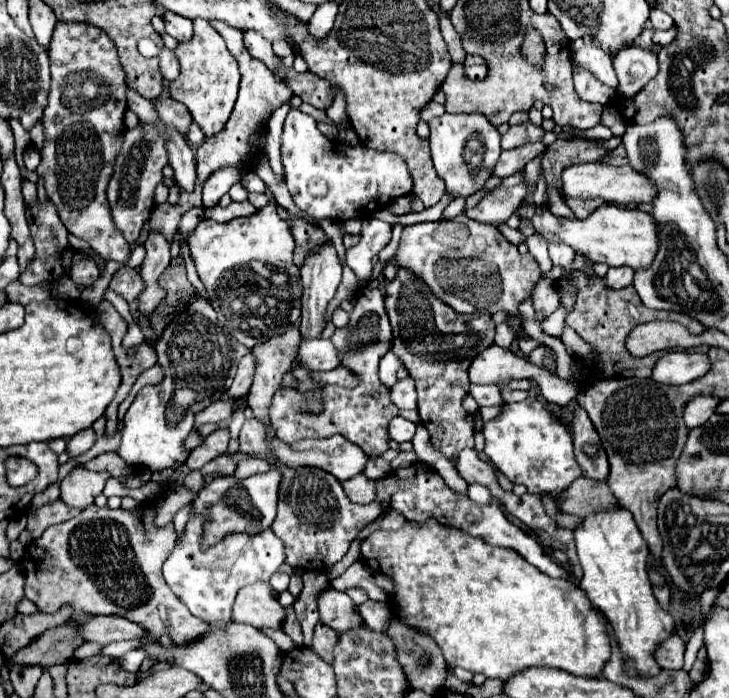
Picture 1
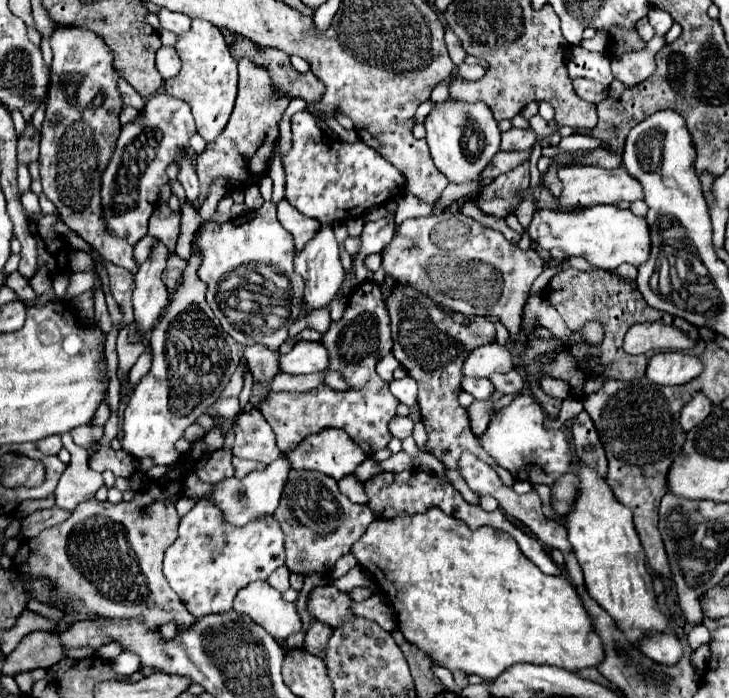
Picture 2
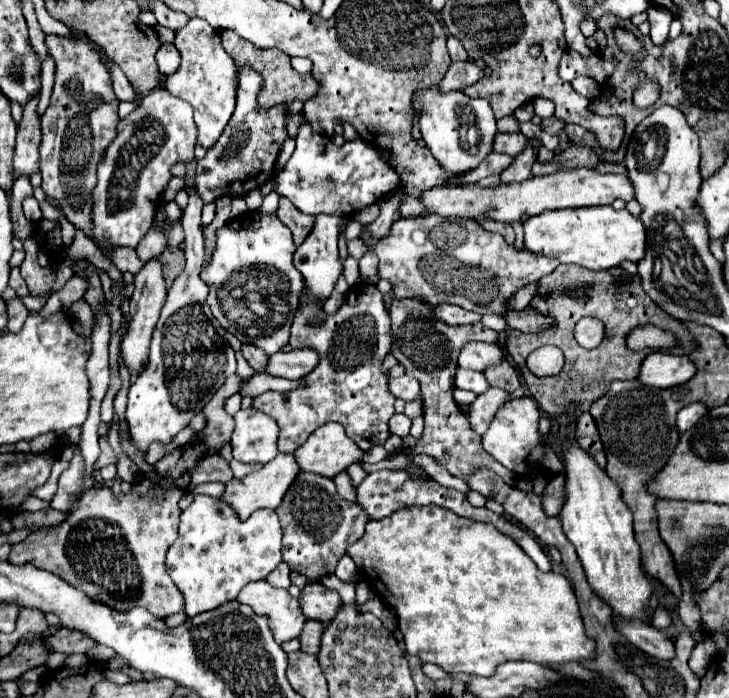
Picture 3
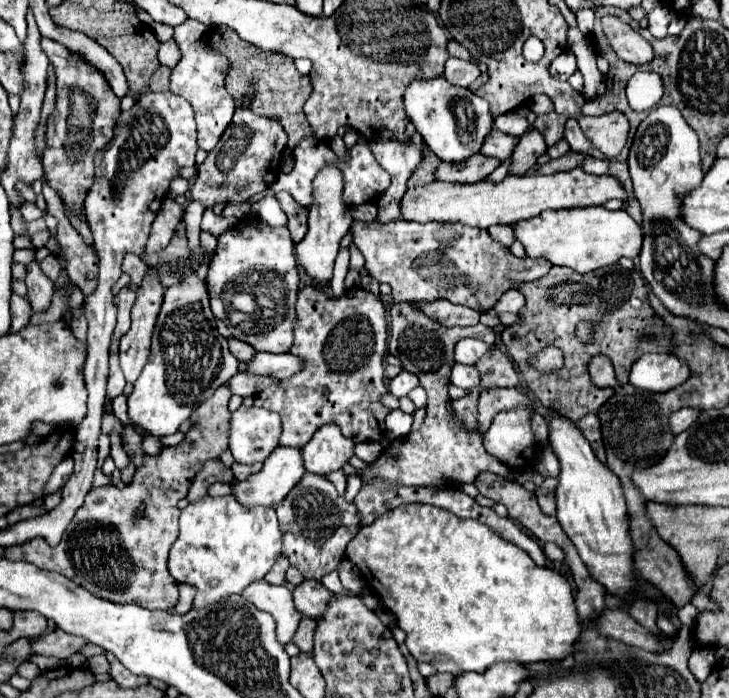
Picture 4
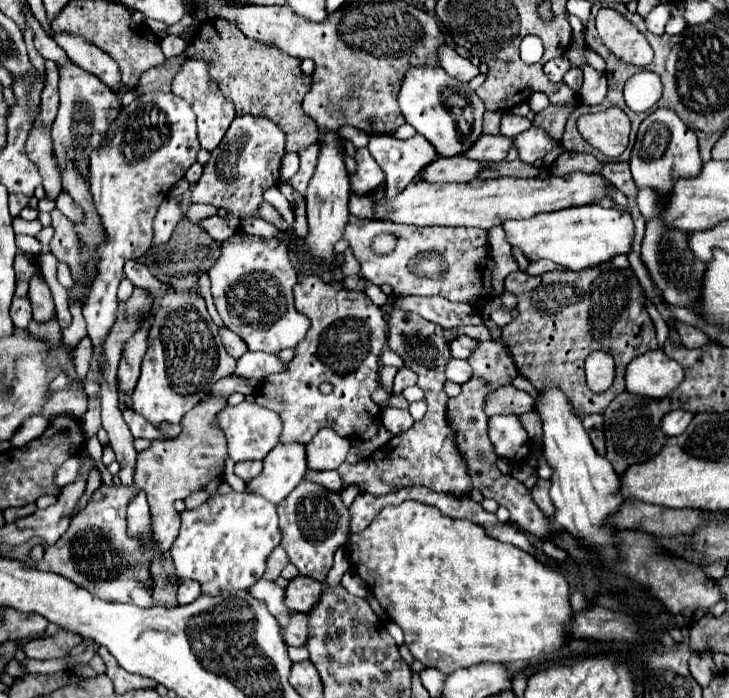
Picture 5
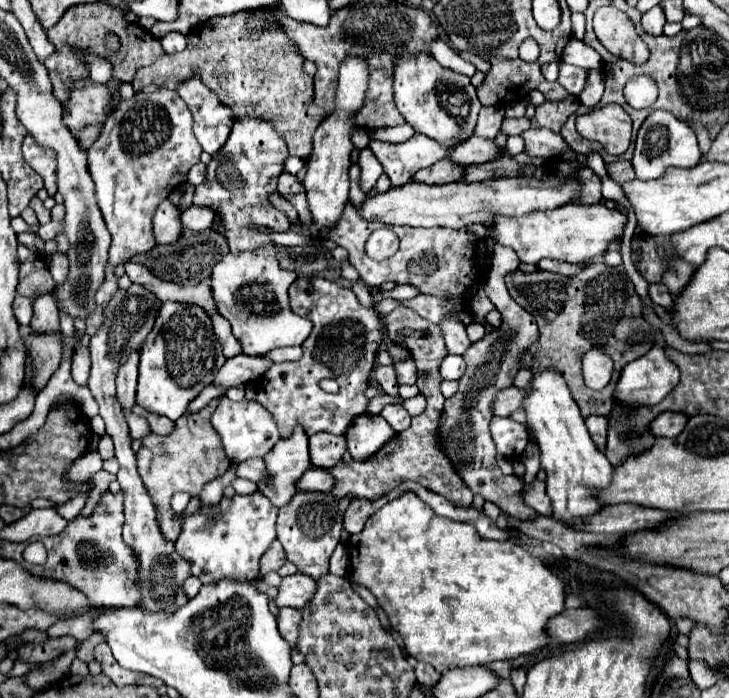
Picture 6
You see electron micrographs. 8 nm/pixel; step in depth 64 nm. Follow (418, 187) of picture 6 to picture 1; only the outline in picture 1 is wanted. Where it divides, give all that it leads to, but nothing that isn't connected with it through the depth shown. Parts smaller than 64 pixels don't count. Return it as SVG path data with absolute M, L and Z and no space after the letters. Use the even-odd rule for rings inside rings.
M590 162L590 164L574 164L562 172L562 182L564 182L564 192L570 198L602 198L604 202L610 204L642 204L642 202L652 202L654 200L654 184L642 176L642 172L634 172L634 168L626 166L610 166L610 164L600 164L600 162Z

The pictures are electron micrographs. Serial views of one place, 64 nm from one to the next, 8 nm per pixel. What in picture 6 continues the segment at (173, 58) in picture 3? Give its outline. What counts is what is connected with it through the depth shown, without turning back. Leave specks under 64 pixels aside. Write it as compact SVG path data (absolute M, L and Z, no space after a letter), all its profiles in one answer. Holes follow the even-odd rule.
M170 32L166 34L162 40L162 48L166 54L174 54L174 52L182 52L186 48L186 36L178 34L178 32Z

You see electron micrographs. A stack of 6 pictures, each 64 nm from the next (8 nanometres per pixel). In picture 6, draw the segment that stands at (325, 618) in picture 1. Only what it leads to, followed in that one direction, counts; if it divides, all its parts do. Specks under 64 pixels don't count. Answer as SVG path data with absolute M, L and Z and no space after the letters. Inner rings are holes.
M292 574L282 578L282 586L278 588L276 604L278 606L290 606L302 610L314 596L316 592L316 580L306 576L306 574Z

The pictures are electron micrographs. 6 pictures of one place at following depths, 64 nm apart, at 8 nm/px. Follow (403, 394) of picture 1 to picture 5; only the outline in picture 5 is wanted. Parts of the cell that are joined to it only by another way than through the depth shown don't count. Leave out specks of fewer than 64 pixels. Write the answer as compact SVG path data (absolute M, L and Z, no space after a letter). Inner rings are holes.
M400 368L398 370L398 374L396 374L396 384L394 384L394 392L392 394L402 394L402 390L404 388L408 388L408 386L414 386L416 384L416 376L414 376L414 372L410 370L410 368Z

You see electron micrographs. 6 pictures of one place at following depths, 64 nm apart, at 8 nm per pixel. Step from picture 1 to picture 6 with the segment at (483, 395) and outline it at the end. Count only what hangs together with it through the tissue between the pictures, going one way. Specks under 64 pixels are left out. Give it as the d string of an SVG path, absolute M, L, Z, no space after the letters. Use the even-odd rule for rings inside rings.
M448 354L444 360L442 360L442 366L440 366L440 374L444 380L460 380L462 374L464 374L464 358L462 356L454 356L454 354Z

